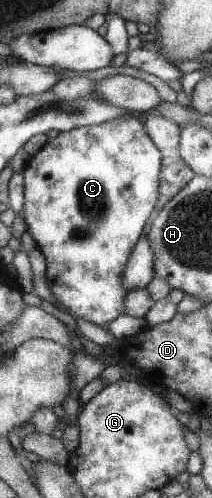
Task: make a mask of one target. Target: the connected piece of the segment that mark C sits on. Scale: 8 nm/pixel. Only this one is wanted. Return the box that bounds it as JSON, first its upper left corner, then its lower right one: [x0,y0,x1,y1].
[21,113,163,331]

